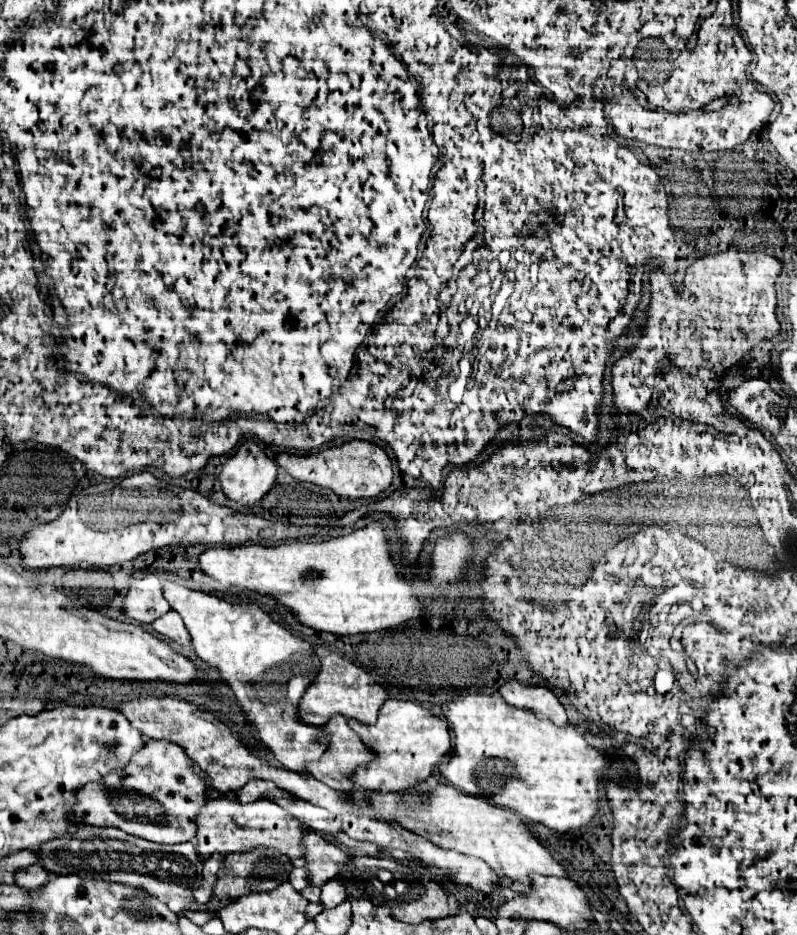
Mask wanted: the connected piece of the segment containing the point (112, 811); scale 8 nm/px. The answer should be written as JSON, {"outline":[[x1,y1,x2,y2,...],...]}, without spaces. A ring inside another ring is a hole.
{"outline":[[150,739,146,741,146,747,142,751,132,755,124,773,114,771,108,777,104,777,102,783,88,783,76,793,76,803,72,805,74,821,84,821,96,827,112,825,130,835,156,841,156,843,166,843,166,845,184,843,184,821,196,819,200,807,204,805,206,789,208,789,208,775,204,775,204,771,200,771,200,767,196,767,196,763,188,759,188,755,184,753,180,745,164,741,164,739,160,741]]}

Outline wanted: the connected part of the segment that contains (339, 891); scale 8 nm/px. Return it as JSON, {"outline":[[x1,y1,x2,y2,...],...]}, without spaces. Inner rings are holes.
{"outline":[[332,879,322,887,322,903,326,907,334,907,346,899,346,883,342,879]]}

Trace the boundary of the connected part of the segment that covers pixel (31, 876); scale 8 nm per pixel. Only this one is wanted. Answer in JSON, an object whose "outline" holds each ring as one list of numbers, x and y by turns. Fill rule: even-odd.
{"outline":[[36,863,36,865,32,865,32,867,28,867,28,869,20,871,20,873,16,873,16,885,28,887,28,889,34,889,34,887,38,889,38,887,46,885,50,881,50,877,52,875,48,875,48,871,44,871,40,867,40,863]]}

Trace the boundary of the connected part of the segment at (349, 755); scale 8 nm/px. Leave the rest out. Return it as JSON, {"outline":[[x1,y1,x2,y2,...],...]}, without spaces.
{"outline":[[332,715,332,719,324,725,324,731,328,733,328,751,322,759,308,763,308,771,332,789,350,791,352,771,364,763,370,763,376,755,360,743,360,737,348,727,342,715]]}

